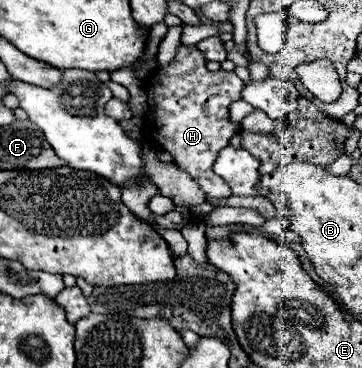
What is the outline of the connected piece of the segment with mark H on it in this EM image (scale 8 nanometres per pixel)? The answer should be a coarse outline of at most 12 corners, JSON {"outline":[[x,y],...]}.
{"outline":[[197,46],[145,82],[143,138],[167,150],[209,198],[241,130],[235,72],[209,72]]}

